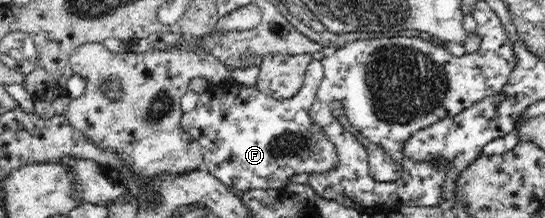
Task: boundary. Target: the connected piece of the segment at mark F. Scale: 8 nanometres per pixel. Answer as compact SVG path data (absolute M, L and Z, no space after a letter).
M315 57L308 64L302 87L298 90L298 93L296 93L295 96L289 97L288 99L277 100L272 98L272 96L268 96L264 92L260 91L256 86L248 87L247 85L238 85L232 79L228 79L224 82L220 82L219 84L210 86L205 92L199 94L198 105L196 105L192 111L188 111L188 113L183 114L183 116L180 118L180 123L182 129L184 129L186 133L189 133L194 139L197 139L199 144L202 146L205 163L204 169L212 174L212 176L217 177L218 180L222 181L224 185L228 187L228 189L234 188L235 190L240 190L243 192L248 192L252 189L281 190L290 185L289 180L295 175L300 175L303 173L306 173L308 176L311 174L324 174L330 172L339 165L339 154L338 150L336 150L336 146L332 144L330 138L324 134L324 130L322 130L322 128L320 128L320 126L318 126L318 124L312 120L312 116L310 116L310 108L316 99L317 91L322 80L323 65L321 64L319 57Z

